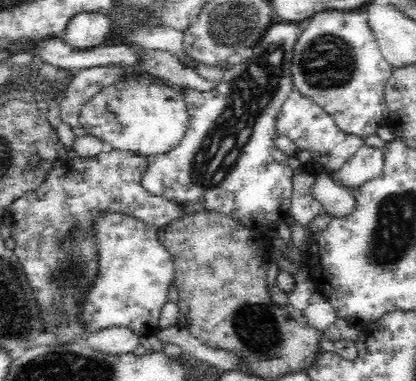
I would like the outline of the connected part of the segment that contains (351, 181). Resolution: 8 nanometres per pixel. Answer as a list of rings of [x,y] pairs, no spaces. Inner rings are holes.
[[[364,144],[352,157],[350,163],[342,171],[332,174],[332,178],[346,188],[356,187],[364,180],[380,174],[384,167],[384,161],[386,158],[381,147]]]

